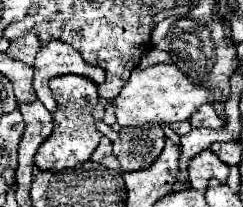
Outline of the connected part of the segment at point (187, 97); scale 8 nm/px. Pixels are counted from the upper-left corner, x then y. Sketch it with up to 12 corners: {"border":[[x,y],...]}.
{"border":[[176,65],[134,69],[110,105],[118,125],[186,121],[220,89]]}

